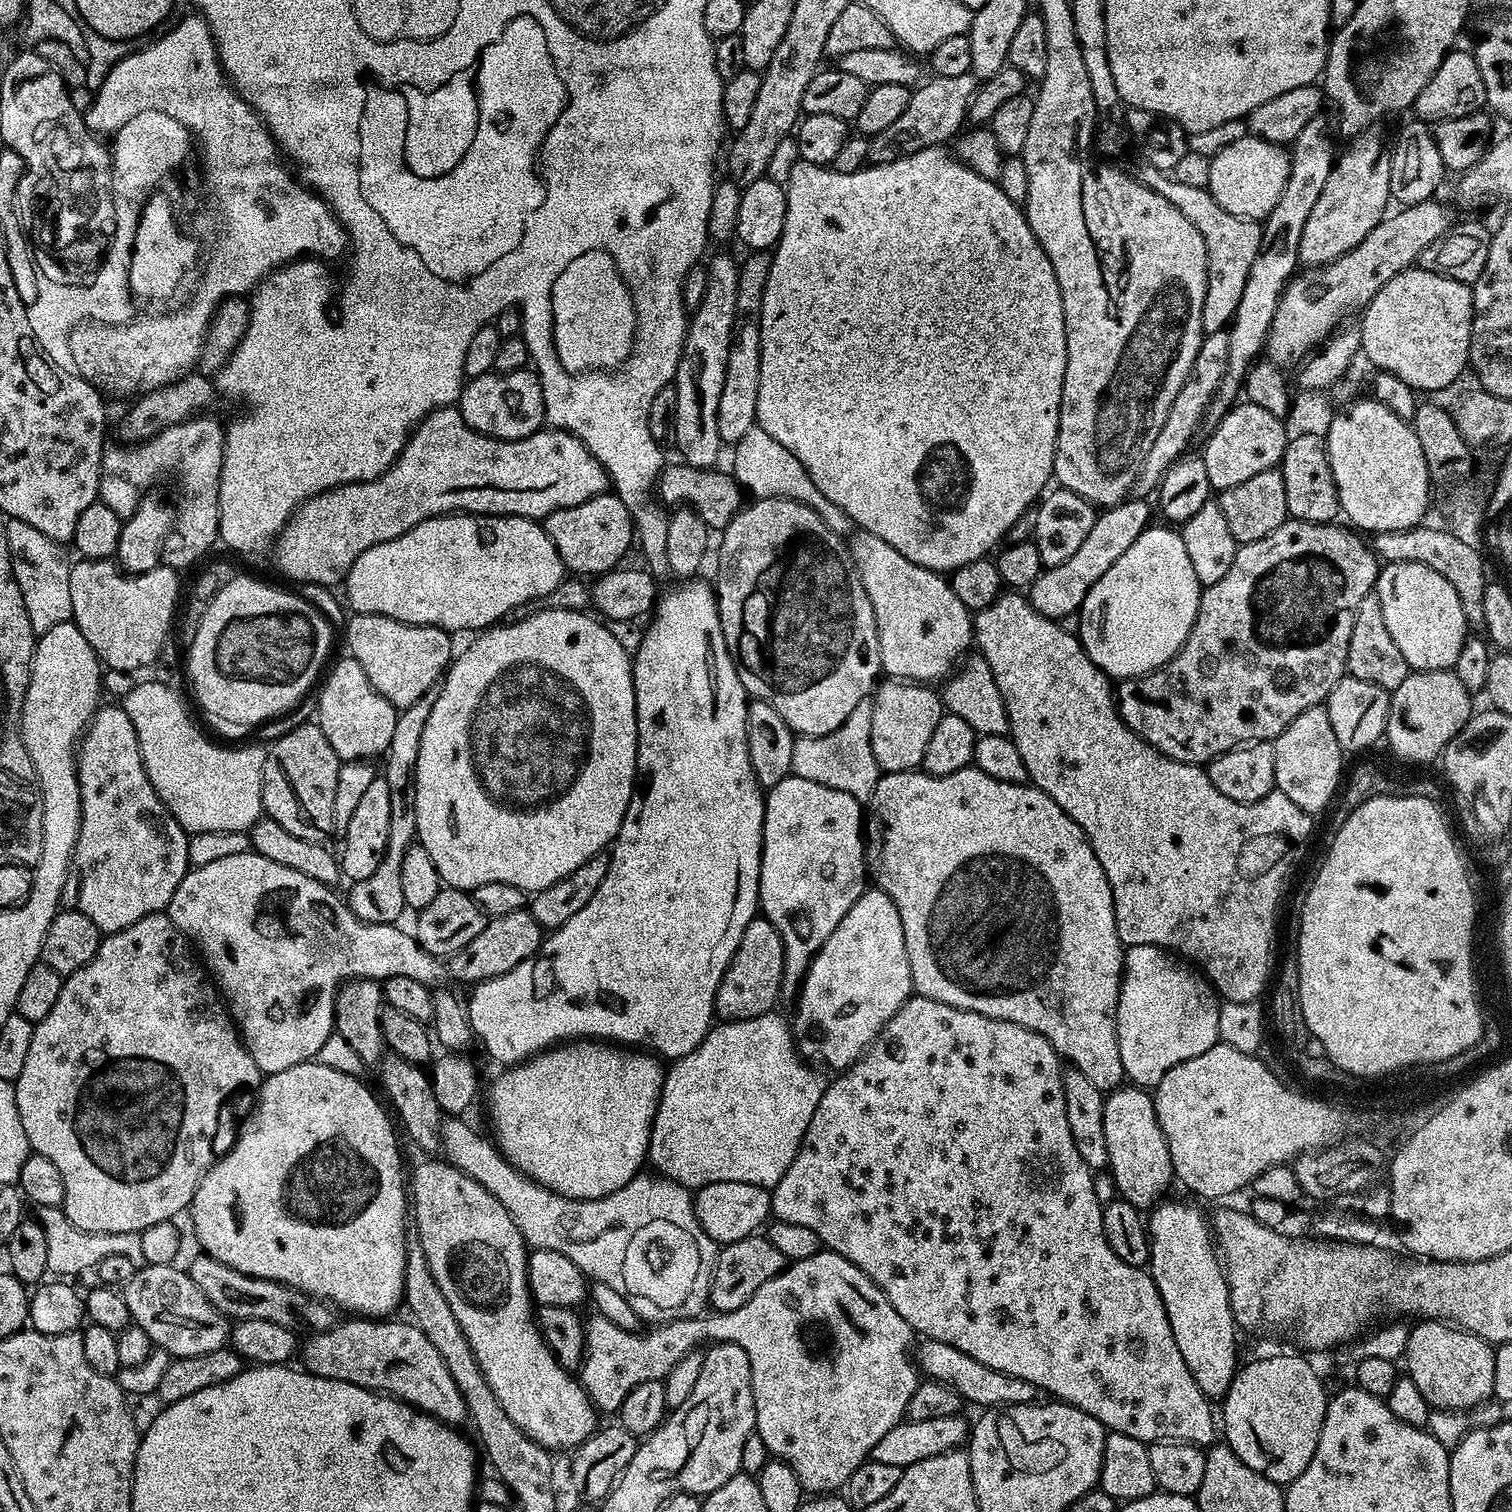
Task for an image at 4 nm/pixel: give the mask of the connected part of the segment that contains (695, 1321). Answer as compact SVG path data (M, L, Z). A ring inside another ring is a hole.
M821 1250L810 1258L791 1261L784 1271L770 1278L770 1282L758 1286L756 1293L742 1306L738 1306L738 1310L691 1316L685 1320L670 1320L659 1326L649 1327L652 1328L649 1332L622 1329L597 1314L592 1318L592 1321L590 1319L587 1321L584 1330L584 1363L578 1369L578 1379L580 1385L584 1387L584 1392L591 1398L592 1407L601 1413L619 1413L623 1400L635 1387L651 1380L663 1381L664 1376L670 1374L670 1370L674 1370L674 1366L678 1366L682 1358L686 1358L686 1354L701 1347L700 1343L703 1340L742 1346L742 1350L746 1350L746 1358L750 1358L750 1378L756 1407L755 1432L760 1435L762 1442L766 1442L769 1457L786 1462L786 1466L790 1466L790 1470L798 1478L801 1488L808 1494L836 1494L847 1485L850 1474L854 1474L854 1470L858 1470L858 1466L862 1466L865 1460L871 1457L875 1444L886 1435L886 1430L890 1430L905 1419L908 1403L918 1383L918 1368L912 1353L914 1333L911 1326L902 1318L902 1314L898 1314L898 1310L894 1310L894 1306L890 1306L886 1294L882 1294L879 1286L865 1272L858 1270L858 1266L854 1266L854 1262L850 1262L845 1256L839 1256L837 1252L831 1250Z

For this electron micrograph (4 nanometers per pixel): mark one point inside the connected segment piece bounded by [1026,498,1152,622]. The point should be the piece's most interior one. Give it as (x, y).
(1060, 590)

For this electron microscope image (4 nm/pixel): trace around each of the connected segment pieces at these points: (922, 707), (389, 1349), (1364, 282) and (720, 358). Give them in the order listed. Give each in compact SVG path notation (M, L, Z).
M888 678L875 689L871 697L870 746L881 773L911 772L923 765L930 737L934 730L938 730L940 719L946 715L941 693L932 688L935 687L920 682Z
M348 1318L345 1324L337 1322L330 1330L311 1333L299 1349L299 1359L304 1359L303 1367L315 1376L350 1382L371 1392L393 1396L401 1404L419 1408L444 1424L465 1423L468 1420L466 1402L462 1394L458 1394L454 1378L450 1378L442 1354L434 1350L430 1338L422 1334L416 1323L396 1319Z
M1433 198L1426 202L1397 207L1342 258L1318 268L1308 268L1292 277L1284 287L1278 310L1274 314L1272 331L1266 345L1267 359L1281 366L1299 365L1309 354L1345 323L1351 312L1359 313L1402 270L1419 261L1422 250L1451 228L1454 220L1448 217L1448 208Z
M720 252L706 264L706 295L691 313L688 332L684 335L682 354L678 358L674 387L678 398L678 410L674 418L672 440L680 451L679 459L692 468L712 470L717 467L722 441L718 434L718 398L722 398L722 382L726 382L726 358L732 345L732 330L736 326L736 307L738 306L738 274L740 264L728 252Z

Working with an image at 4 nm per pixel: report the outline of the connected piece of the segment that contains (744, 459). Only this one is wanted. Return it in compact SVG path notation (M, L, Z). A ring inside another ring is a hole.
M758 426L753 428L750 438L745 438L735 445L734 452L736 457L732 460L733 469L731 468L734 479L741 489L748 491L749 488L753 497L765 500L793 500L810 506L816 511L818 518L822 518L822 522L826 522L826 526L830 526L830 530L834 530L842 538L853 531L854 525L846 510L842 510L842 506L834 506L834 502L826 499L822 490L818 490L814 482L810 482L810 474L806 474L802 462L798 462L798 458L794 458L794 454L786 450L786 446L774 442L774 438L766 434L766 430Z

